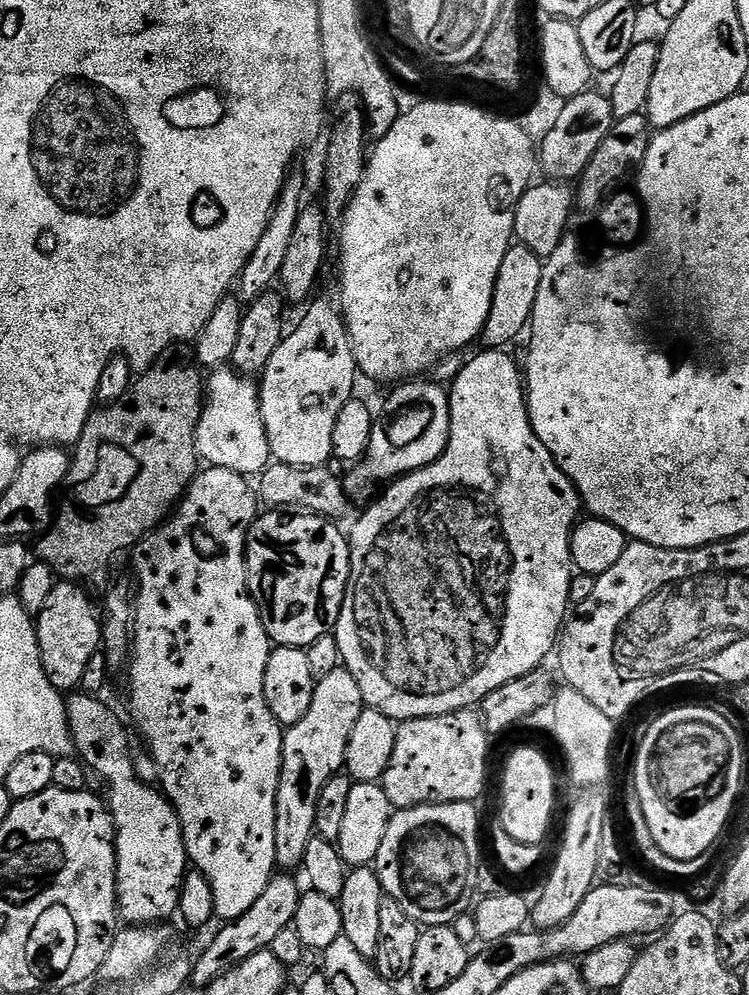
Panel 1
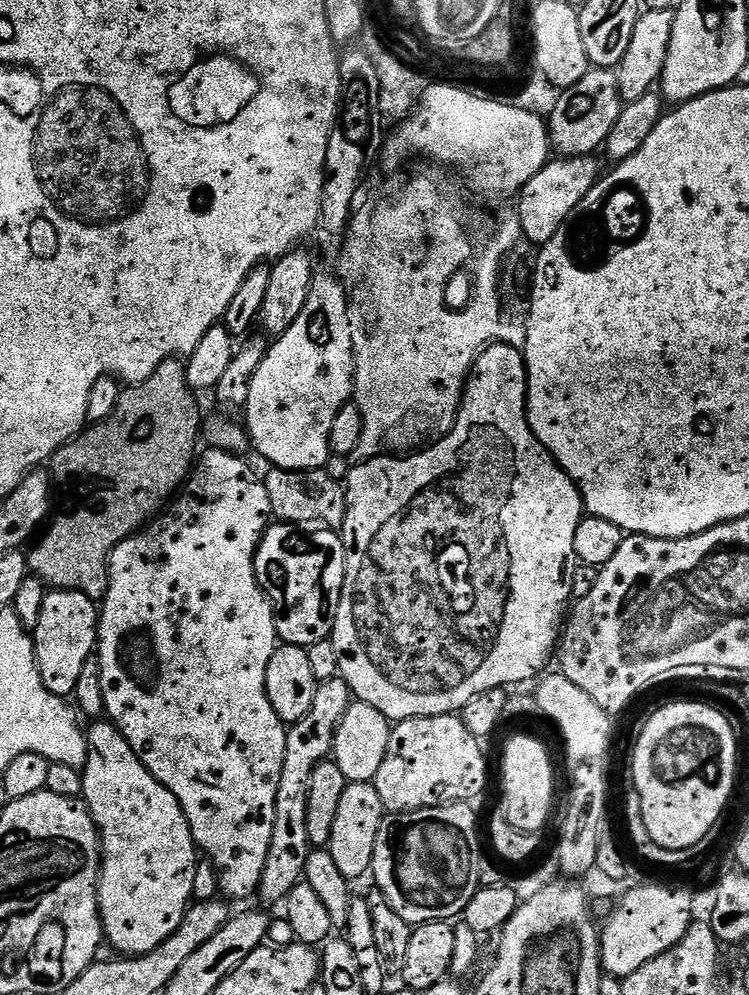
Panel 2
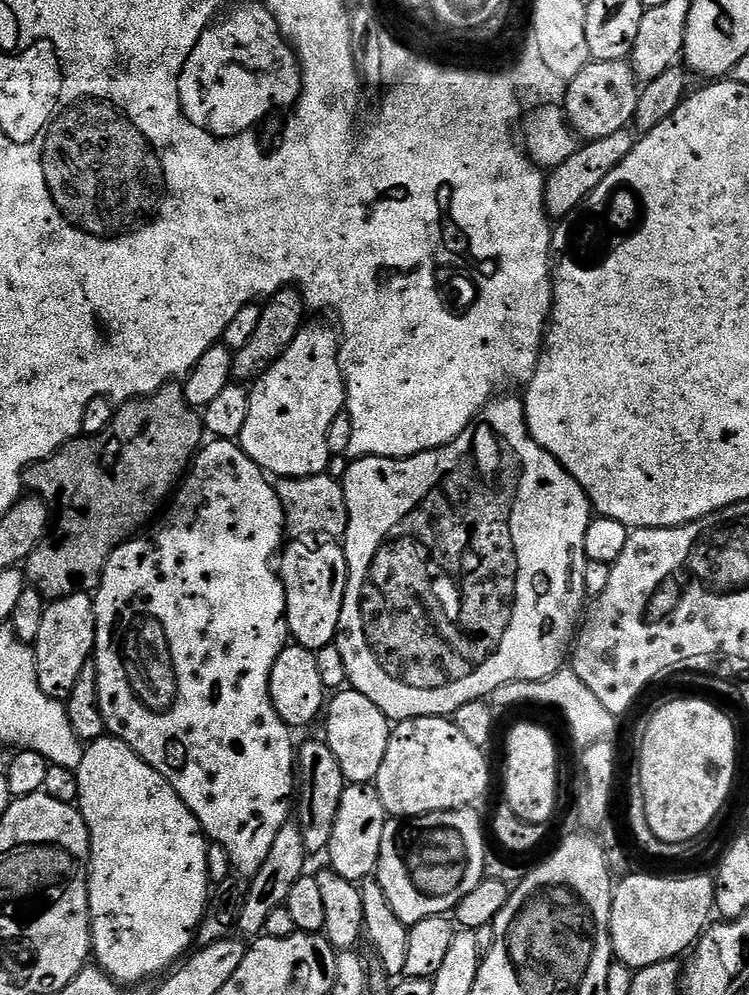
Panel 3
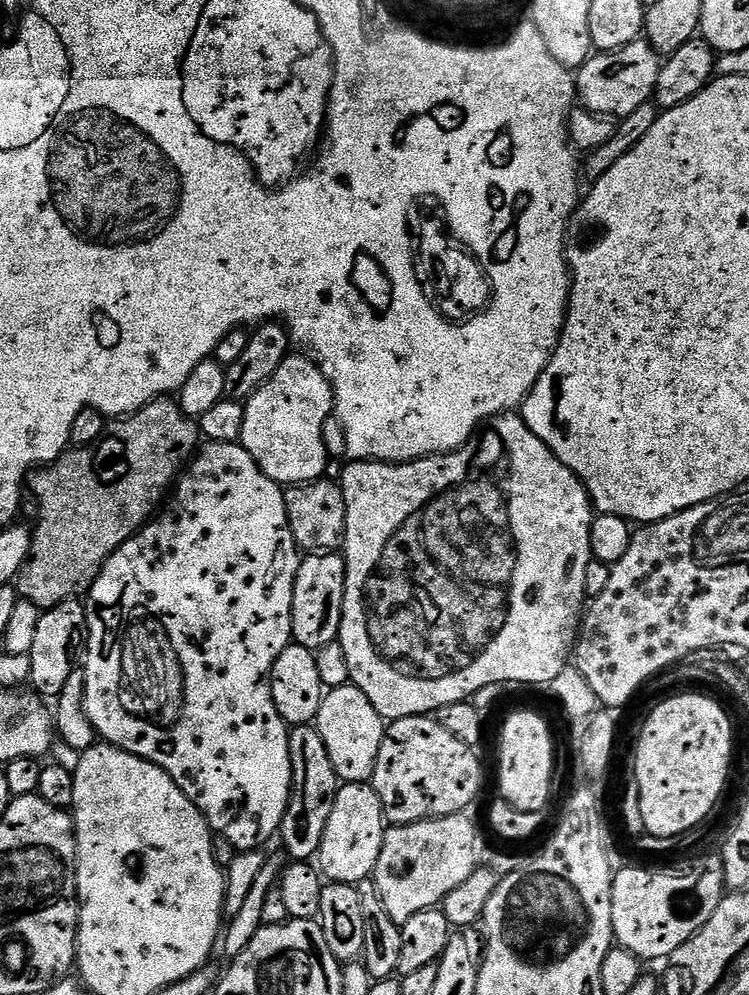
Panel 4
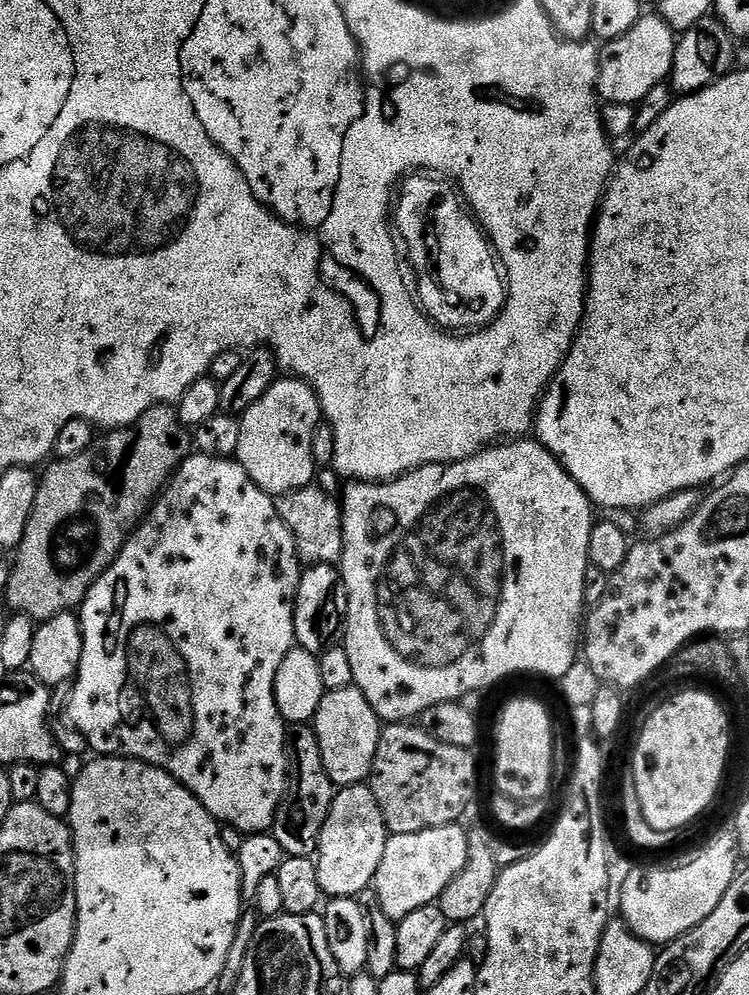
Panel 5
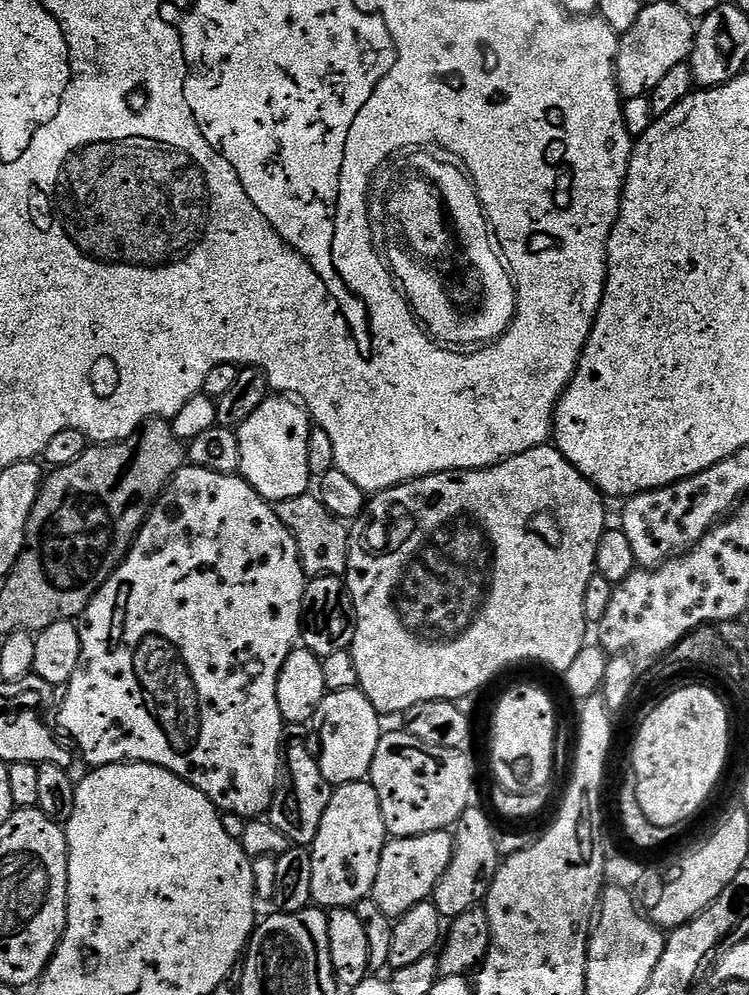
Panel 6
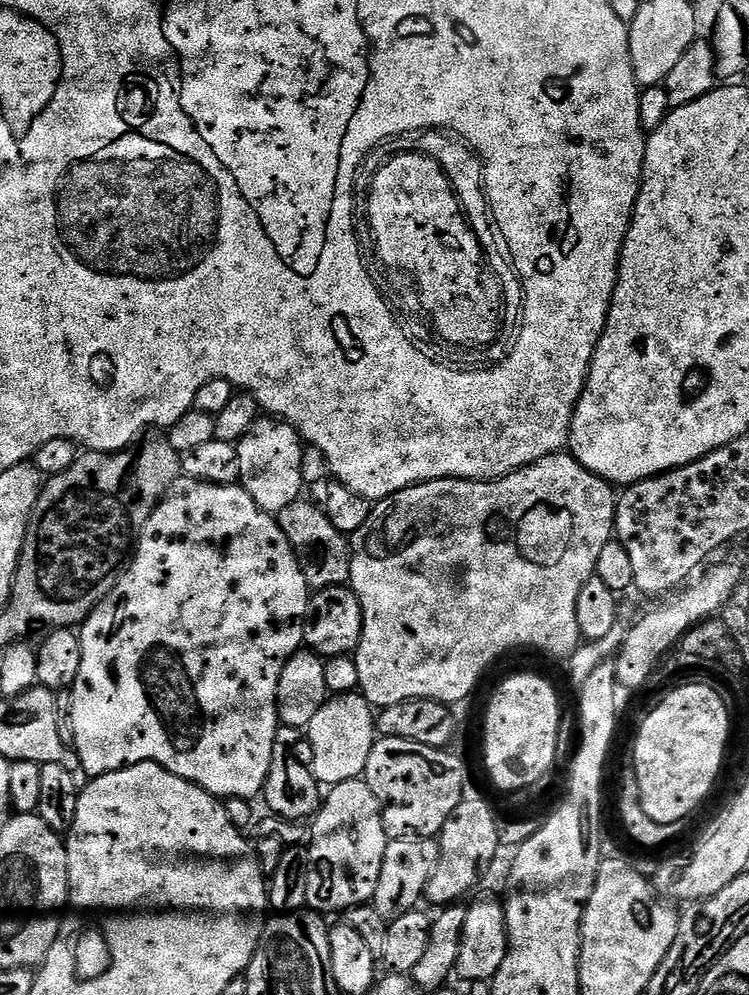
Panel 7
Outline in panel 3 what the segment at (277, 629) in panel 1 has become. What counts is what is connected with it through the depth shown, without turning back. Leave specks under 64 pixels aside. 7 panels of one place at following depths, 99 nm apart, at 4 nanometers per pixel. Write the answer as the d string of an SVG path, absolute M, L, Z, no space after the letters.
M300 538L293 539L285 543L279 553L278 575L284 583L291 639L301 648L313 650L333 643L348 581L343 547L336 542L305 542Z

